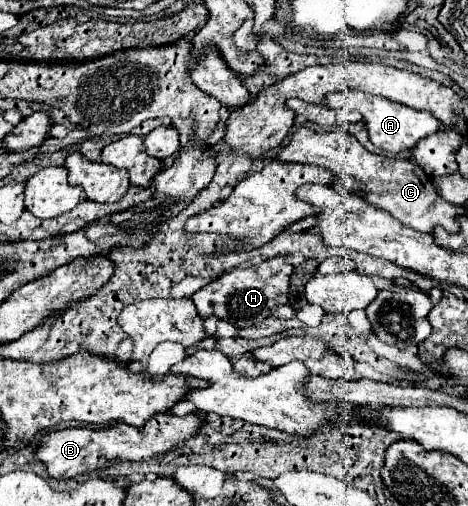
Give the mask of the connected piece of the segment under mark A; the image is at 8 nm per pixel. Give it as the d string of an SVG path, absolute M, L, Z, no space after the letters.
M344 90L344 92L326 94L322 104L330 106L330 108L346 106L348 110L358 110L362 114L362 118L364 118L364 124L368 128L372 144L376 148L382 148L382 150L388 150L388 152L394 152L394 154L400 152L400 150L416 146L418 140L434 134L442 126L430 112L416 112L410 106L404 106L404 104L398 104L398 102L390 102L386 98L372 96L372 94L366 94L366 92L360 92L360 90Z

